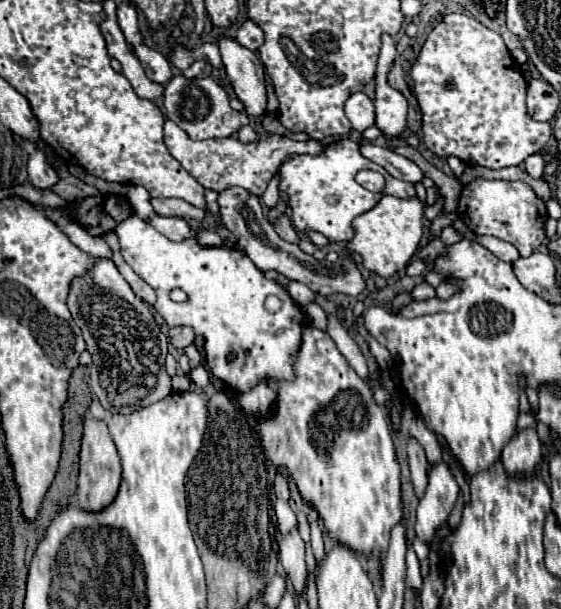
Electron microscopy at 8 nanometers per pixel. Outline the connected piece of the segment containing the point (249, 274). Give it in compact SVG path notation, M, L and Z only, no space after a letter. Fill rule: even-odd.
M136 215L120 221L114 231L120 239L126 263L156 291L158 299L154 309L158 309L168 327L190 325L196 335L206 339L206 363L218 379L244 393L262 377L294 377L292 355L298 349L304 315L286 289L264 279L262 271L258 271L242 251L230 247L200 247L194 239L174 243ZM174 288L183 289L188 300L172 303L168 293ZM270 295L276 295L282 301L282 307L276 313L270 313L264 307L264 301ZM228 351L234 351L238 359L228 363Z

